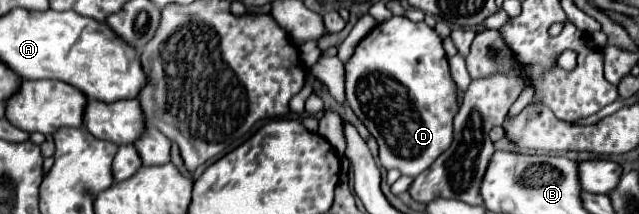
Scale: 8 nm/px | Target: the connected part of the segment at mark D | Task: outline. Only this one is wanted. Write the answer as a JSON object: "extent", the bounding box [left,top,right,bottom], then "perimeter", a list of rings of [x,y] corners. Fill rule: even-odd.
{"extent":[345,16,459,176],"perimeter":[[[393,16],[387,22],[381,22],[379,26],[375,26],[355,48],[355,54],[349,58],[349,62],[345,64],[345,94],[347,94],[347,104],[351,106],[351,110],[355,112],[355,116],[367,126],[367,130],[371,132],[371,136],[377,140],[379,144],[379,160],[383,164],[383,168],[397,168],[401,174],[405,176],[419,176],[431,162],[435,162],[435,158],[451,144],[451,130],[453,130],[453,118],[459,110],[457,100],[455,100],[455,82],[451,80],[449,74],[449,62],[441,44],[441,38],[437,36],[437,32],[433,28],[429,28],[425,22],[411,22],[405,16]]]}

